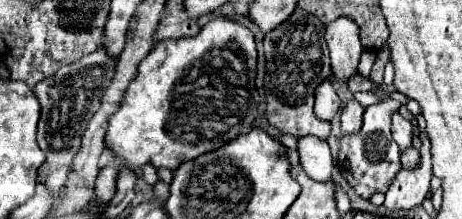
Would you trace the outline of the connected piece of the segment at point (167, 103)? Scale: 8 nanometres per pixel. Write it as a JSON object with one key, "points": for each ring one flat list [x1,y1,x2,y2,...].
{"points":[[216,17,206,23,196,37,160,41,150,51,150,55,142,59,142,63,138,65,138,75,130,81,130,87,126,89,118,111,110,115,104,143,114,153,114,157,122,159,122,163,132,171,142,169,146,163,154,165,156,169,166,167,174,171,184,161,196,159,198,155,204,155,208,151,216,151,224,143,252,129,252,121,260,103,260,95,254,87,254,77,254,35,250,33,250,29,232,19]]}

